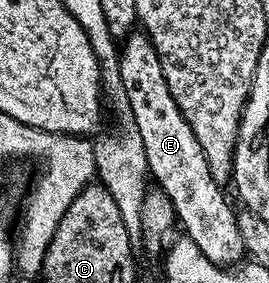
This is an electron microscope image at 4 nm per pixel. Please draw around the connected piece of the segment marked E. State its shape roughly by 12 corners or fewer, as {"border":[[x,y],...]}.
{"border":[[147,35],[120,73],[151,179],[210,262],[246,256]]}

